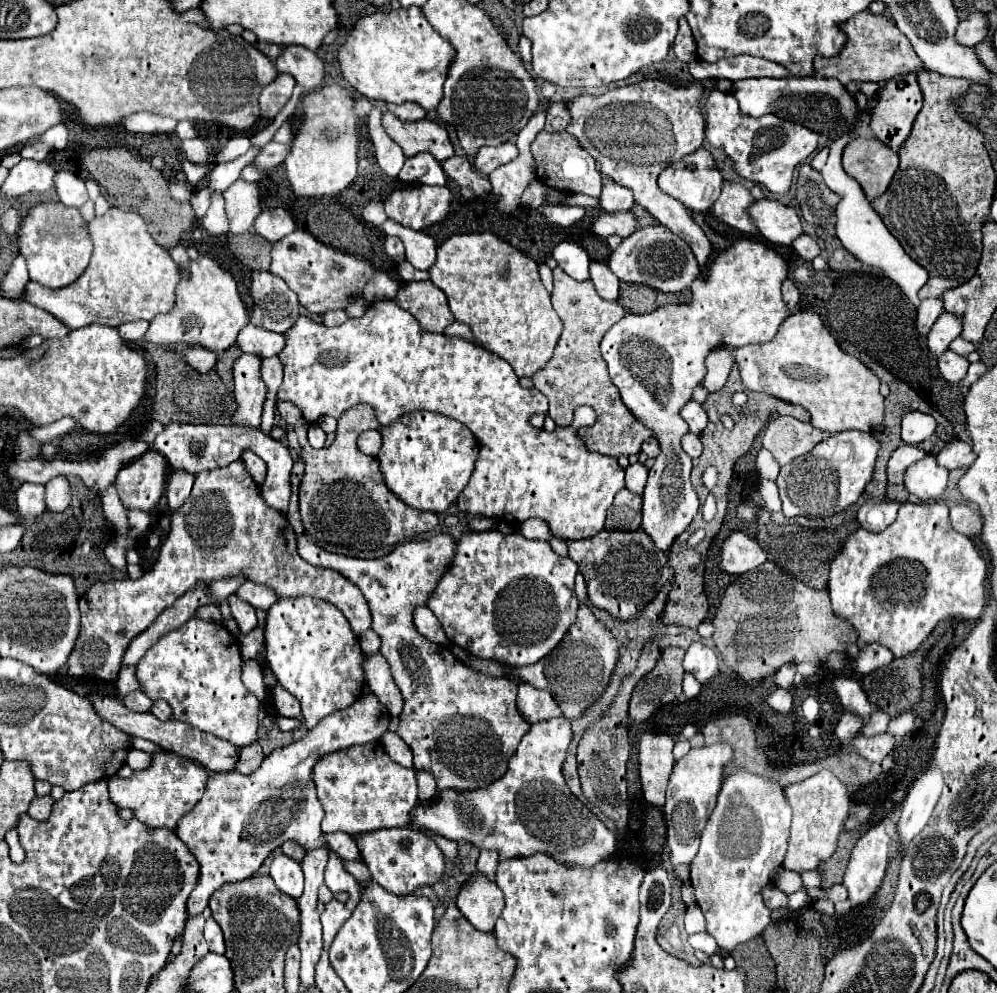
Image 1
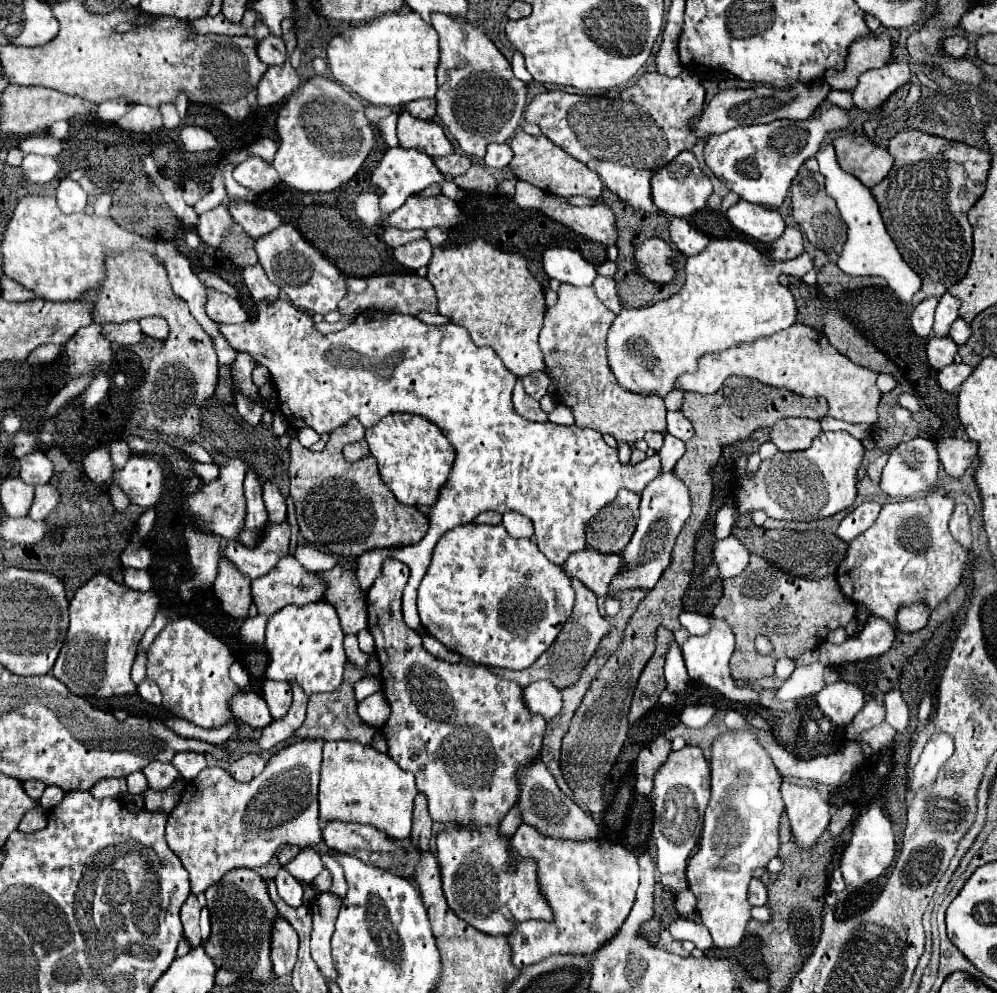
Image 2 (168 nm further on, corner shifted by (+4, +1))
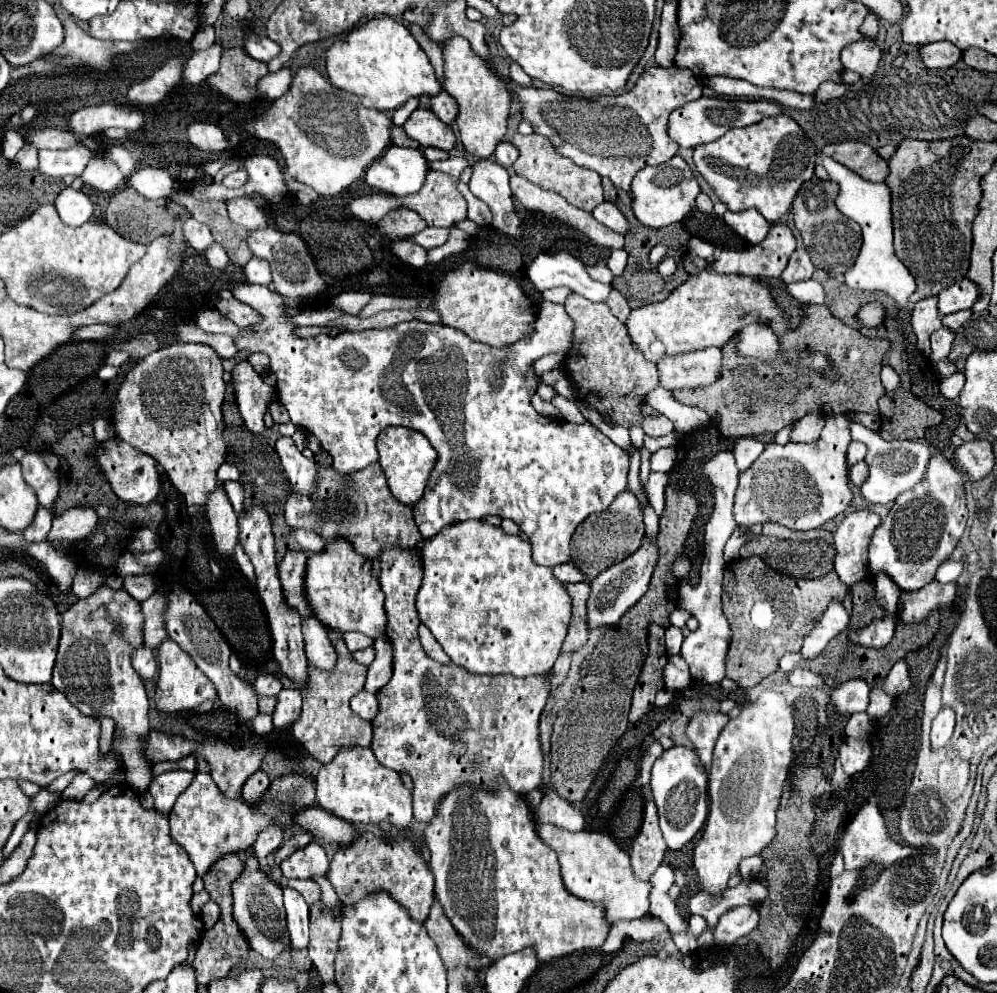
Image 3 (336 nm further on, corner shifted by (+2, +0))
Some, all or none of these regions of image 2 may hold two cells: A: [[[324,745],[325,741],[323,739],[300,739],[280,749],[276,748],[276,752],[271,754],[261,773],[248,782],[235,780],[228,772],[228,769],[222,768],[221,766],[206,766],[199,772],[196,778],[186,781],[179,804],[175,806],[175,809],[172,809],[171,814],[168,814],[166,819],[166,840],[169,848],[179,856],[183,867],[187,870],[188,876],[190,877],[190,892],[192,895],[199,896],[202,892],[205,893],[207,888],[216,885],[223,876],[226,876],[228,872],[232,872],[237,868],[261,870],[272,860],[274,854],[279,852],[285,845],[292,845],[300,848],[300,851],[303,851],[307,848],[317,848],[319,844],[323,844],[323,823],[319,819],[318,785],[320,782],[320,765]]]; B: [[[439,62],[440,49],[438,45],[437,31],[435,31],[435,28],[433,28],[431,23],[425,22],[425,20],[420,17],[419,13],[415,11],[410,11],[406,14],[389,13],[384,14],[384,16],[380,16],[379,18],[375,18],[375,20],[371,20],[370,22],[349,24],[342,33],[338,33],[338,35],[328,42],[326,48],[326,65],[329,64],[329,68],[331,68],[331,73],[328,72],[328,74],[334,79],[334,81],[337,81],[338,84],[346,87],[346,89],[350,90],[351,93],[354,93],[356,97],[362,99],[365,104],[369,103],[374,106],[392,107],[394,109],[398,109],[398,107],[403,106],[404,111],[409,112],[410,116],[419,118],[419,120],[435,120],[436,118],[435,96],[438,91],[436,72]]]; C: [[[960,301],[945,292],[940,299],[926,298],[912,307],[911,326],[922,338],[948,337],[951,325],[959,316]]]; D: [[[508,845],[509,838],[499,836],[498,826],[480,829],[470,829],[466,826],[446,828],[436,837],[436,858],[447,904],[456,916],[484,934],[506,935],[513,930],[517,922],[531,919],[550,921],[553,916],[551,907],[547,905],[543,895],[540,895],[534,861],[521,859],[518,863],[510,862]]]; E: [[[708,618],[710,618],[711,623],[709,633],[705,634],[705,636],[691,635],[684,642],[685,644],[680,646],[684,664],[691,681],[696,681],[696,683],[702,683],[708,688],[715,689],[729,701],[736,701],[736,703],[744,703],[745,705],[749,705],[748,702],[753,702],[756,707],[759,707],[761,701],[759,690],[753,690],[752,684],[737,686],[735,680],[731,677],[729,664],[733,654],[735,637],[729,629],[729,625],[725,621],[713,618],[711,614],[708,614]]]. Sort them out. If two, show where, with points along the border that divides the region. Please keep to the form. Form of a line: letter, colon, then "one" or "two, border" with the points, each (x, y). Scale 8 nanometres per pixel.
A: one
B: two, border (434, 97), (413, 99), (402, 105)
C: two, border (939, 299), (933, 314), (931, 335)
D: one
E: one

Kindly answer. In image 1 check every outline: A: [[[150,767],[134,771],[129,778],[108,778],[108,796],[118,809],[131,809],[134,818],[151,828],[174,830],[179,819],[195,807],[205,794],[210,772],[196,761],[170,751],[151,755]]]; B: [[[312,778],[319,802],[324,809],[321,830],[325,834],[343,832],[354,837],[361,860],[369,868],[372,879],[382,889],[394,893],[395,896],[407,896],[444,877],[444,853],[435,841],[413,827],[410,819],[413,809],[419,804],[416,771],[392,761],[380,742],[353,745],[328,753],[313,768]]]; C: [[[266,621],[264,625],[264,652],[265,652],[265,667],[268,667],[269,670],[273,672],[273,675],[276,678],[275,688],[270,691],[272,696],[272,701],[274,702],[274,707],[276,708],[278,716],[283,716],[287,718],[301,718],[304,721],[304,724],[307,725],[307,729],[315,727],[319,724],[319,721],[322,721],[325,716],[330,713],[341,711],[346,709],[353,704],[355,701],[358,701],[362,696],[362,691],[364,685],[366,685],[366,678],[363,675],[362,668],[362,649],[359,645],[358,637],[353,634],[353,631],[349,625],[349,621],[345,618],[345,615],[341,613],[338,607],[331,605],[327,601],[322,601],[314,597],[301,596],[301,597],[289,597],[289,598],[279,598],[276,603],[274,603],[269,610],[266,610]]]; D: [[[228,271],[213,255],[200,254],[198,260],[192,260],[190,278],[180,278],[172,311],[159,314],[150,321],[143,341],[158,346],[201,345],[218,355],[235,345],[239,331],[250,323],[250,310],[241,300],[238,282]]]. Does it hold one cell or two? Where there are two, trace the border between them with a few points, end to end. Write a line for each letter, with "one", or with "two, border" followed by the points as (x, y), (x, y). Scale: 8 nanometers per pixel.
A: one
B: two, border (412, 827), (376, 828), (364, 833), (358, 833), (354, 837)
C: two, border (276, 682), (297, 699), (301, 717)
D: one

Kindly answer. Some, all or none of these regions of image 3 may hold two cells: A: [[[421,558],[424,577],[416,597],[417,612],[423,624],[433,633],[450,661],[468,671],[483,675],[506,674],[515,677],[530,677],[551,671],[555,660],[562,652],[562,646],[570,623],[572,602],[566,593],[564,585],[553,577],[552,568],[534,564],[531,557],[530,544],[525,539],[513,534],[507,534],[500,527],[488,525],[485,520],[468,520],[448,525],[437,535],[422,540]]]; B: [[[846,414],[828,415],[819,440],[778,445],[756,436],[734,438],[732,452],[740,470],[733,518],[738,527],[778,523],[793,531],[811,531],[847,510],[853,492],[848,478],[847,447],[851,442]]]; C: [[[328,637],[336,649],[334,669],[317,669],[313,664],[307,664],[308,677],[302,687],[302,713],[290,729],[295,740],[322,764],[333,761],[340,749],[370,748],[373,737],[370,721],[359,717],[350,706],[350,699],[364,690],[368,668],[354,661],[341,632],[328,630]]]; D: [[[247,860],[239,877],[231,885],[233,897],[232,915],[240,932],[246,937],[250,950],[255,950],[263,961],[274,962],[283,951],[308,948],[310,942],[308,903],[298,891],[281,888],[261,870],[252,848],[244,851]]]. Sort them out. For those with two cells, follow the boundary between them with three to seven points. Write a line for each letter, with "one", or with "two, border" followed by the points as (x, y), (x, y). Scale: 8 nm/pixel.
A: one
B: two, border (766, 443), (754, 461), (740, 472)
C: one
D: two, border (282, 888), (286, 931), (290, 947)

